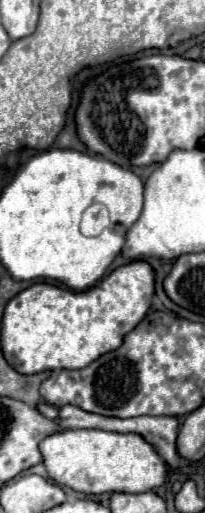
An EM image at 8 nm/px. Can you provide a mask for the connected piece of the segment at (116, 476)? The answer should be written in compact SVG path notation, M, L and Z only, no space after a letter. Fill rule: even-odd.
M65 430L53 432L39 444L45 470L59 486L69 486L75 492L147 492L165 482L165 462L141 436L105 432L105 430Z

